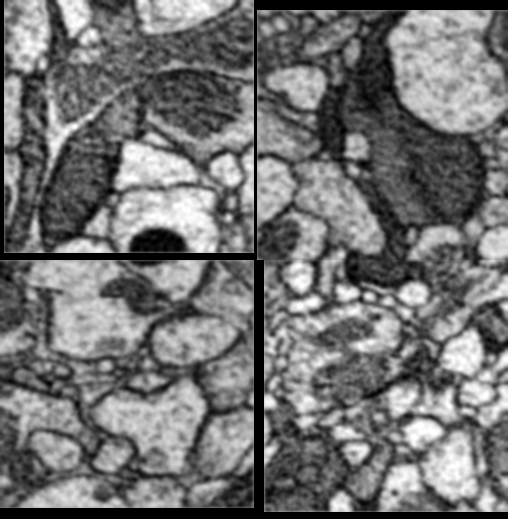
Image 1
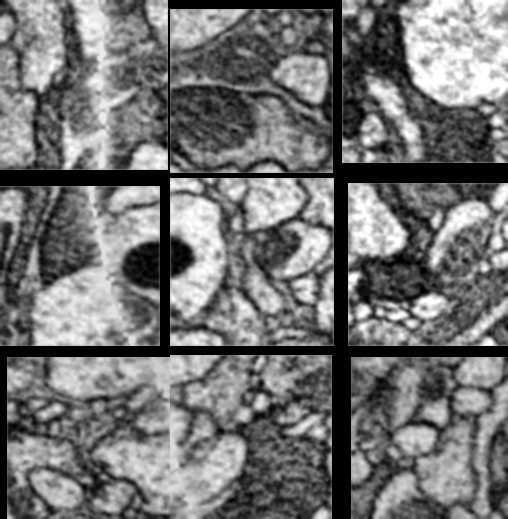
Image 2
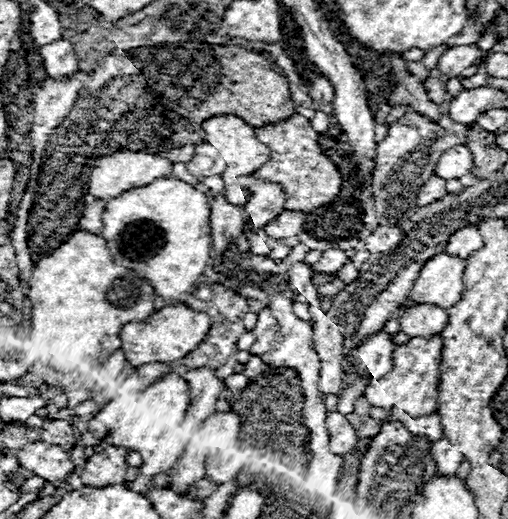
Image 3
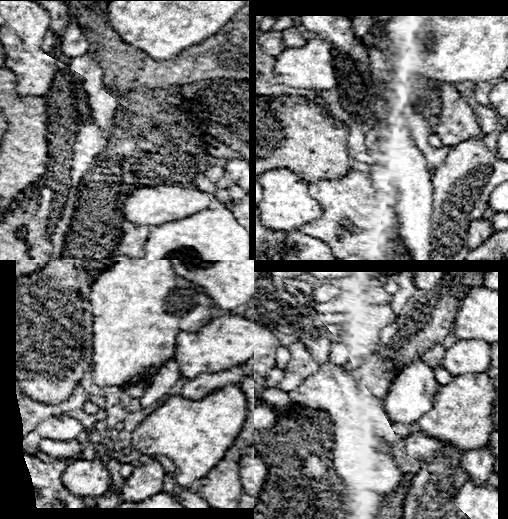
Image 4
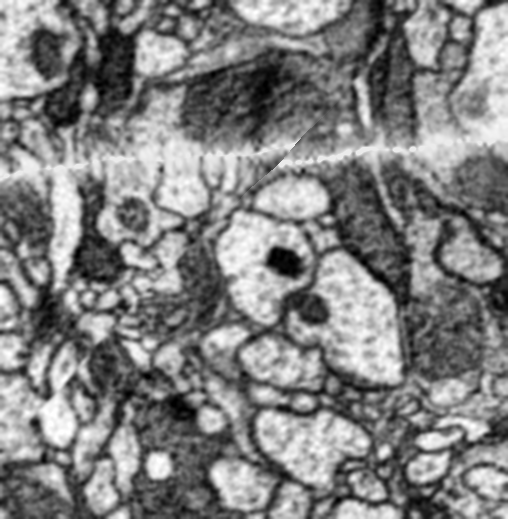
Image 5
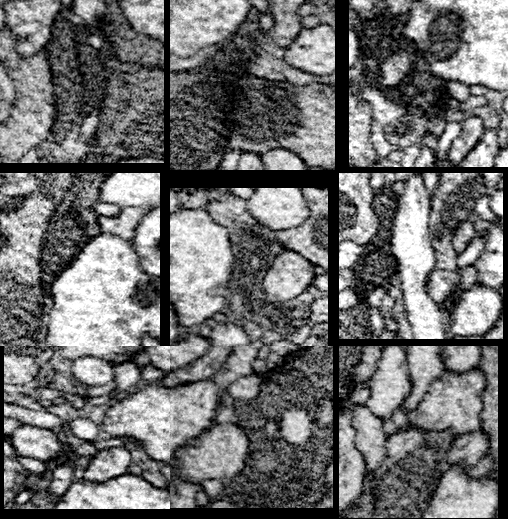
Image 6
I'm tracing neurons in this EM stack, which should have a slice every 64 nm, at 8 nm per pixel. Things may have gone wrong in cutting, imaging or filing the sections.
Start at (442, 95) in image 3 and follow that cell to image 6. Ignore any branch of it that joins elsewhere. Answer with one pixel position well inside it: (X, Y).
(492, 120)

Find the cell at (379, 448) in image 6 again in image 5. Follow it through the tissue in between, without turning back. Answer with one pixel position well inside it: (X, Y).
(83, 453)

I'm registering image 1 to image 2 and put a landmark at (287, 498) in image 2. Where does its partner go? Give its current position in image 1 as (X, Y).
(306, 482)

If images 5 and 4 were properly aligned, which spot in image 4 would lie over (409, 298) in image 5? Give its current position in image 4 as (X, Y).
(79, 290)

